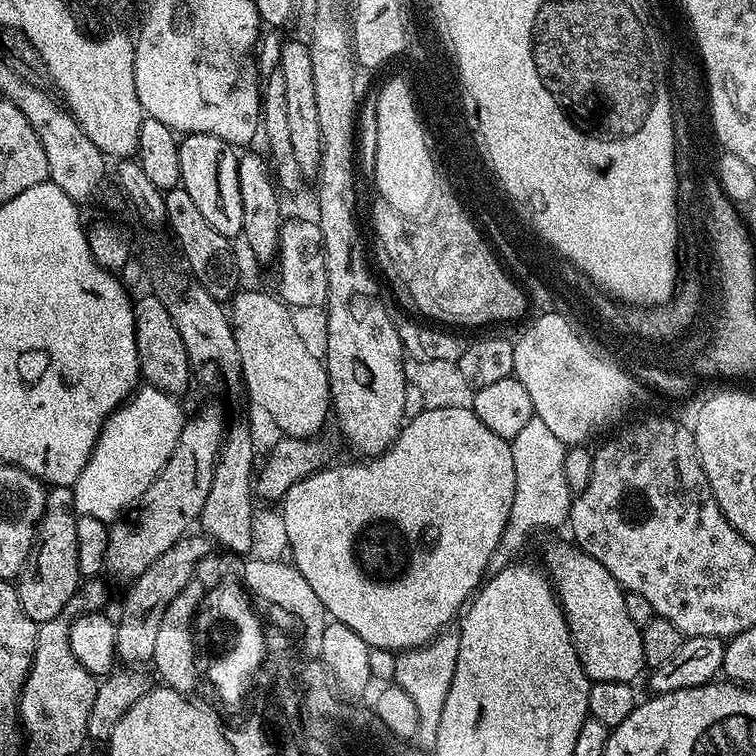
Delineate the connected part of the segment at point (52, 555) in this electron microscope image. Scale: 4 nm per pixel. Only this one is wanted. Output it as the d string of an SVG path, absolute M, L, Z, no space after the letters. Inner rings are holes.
M53 487L48 492L48 500L44 503L44 518L36 530L36 538L32 549L15 581L16 593L22 602L22 610L26 610L26 618L30 618L39 626L50 622L50 618L64 615L64 608L72 595L82 583L79 568L78 530L72 503L72 488Z

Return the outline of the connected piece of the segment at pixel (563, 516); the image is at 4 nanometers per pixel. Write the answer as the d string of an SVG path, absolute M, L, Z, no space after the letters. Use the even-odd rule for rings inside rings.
M535 418L526 422L510 443L514 454L514 502L510 518L502 530L499 551L505 552L508 558L516 558L524 548L524 538L534 528L556 528L559 524L569 523L574 494L570 486L566 486L566 445L550 426L546 426L546 422Z

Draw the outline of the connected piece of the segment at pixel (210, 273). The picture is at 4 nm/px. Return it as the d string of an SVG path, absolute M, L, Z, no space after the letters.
M183 186L171 188L169 192L164 193L164 201L168 214L167 225L180 239L180 248L188 259L186 268L192 279L197 280L206 290L206 294L210 294L214 299L221 302L231 301L241 287L240 268L236 265L236 252L232 249L233 241L218 234L218 230L214 230L214 226L206 222L206 218L198 210L196 203L190 199L190 194L186 194Z

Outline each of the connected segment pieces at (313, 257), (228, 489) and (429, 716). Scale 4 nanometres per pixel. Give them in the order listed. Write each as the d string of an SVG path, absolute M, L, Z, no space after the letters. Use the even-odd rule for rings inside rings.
M285 219L280 226L280 251L275 261L276 288L281 300L293 309L320 308L328 303L328 283L326 282L326 258L324 239L319 223L312 220Z
M229 423L214 466L214 482L210 482L210 494L206 497L206 506L202 506L198 524L204 527L201 528L203 535L211 538L219 547L221 544L232 552L248 552L254 543L252 500L254 469L257 464L256 444L252 441L251 430L244 424Z
M444 632L420 648L405 649L397 655L394 676L395 685L406 692L418 710L419 728L416 737L425 744L436 743L438 723L441 721L442 708L446 694L453 681L454 668L457 665L460 637L457 633Z

